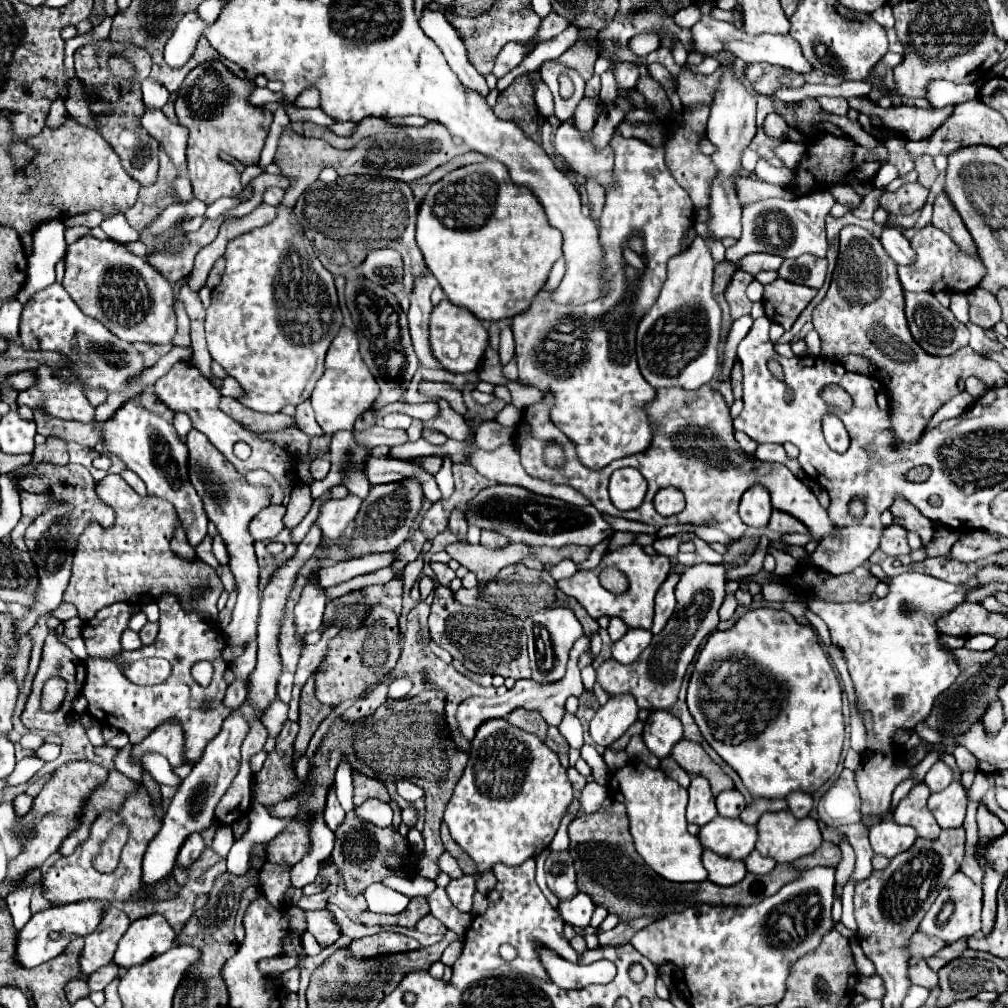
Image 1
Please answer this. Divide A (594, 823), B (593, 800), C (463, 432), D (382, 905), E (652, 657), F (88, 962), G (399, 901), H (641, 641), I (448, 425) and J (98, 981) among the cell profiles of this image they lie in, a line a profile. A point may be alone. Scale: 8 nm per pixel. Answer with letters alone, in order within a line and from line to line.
A
B
C I
D G
E
F
H
J

